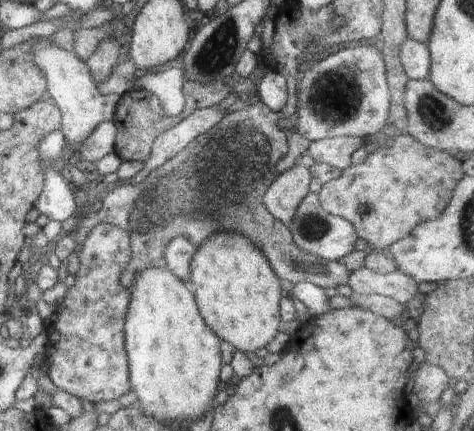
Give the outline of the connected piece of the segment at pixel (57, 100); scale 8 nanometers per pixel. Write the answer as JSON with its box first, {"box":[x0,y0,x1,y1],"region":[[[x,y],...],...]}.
{"box":[32,38,121,153],"region":[[[35,38],[33,40],[37,41],[38,44],[32,55],[35,63],[45,74],[47,98],[60,111],[62,117],[60,130],[64,135],[66,146],[73,153],[77,153],[99,124],[114,119],[114,112],[121,97],[117,94],[102,96],[83,60],[79,59],[75,53],[69,53],[57,47],[53,42],[41,43],[41,39],[47,38]]]}

